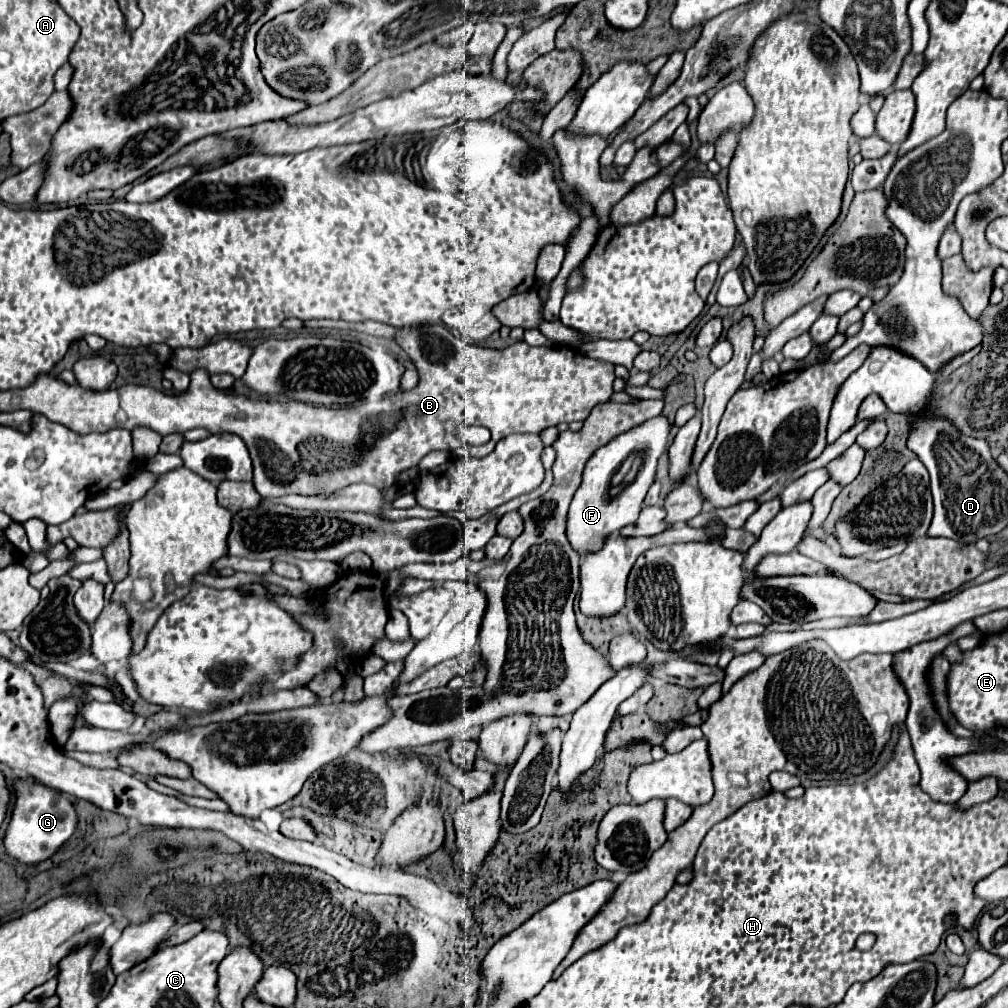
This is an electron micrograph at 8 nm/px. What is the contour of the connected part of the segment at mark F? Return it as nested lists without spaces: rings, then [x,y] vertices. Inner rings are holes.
[[[657,416],[647,420],[645,424],[613,438],[607,446],[599,448],[593,458],[587,462],[585,472],[583,472],[583,482],[577,488],[573,502],[569,506],[569,516],[567,516],[567,538],[571,546],[575,546],[579,556],[585,556],[587,552],[595,552],[603,548],[603,542],[617,534],[623,526],[629,526],[637,522],[639,512],[643,508],[643,498],[649,490],[649,486],[655,480],[655,468],[659,456],[667,448],[667,436],[669,436],[669,422],[665,416]],[[639,452],[643,456],[643,464],[631,484],[625,484],[623,490],[617,496],[611,496],[611,478],[617,474],[621,464],[633,454]]]

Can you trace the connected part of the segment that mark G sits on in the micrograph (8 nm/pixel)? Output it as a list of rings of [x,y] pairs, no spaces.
[[[15,780],[11,784],[15,792],[15,806],[11,814],[11,822],[3,836],[5,852],[23,864],[39,864],[57,854],[57,850],[73,836],[77,828],[77,814],[73,802],[65,798],[61,792],[43,786],[31,780]]]

